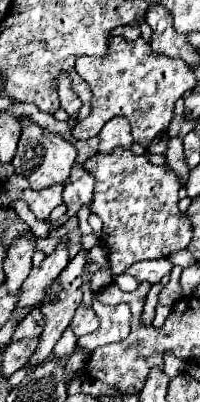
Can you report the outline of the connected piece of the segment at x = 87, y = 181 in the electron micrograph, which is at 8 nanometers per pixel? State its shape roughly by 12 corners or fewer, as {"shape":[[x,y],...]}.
{"shape":[[79,164],[63,190],[67,216],[89,206],[95,178]]}

